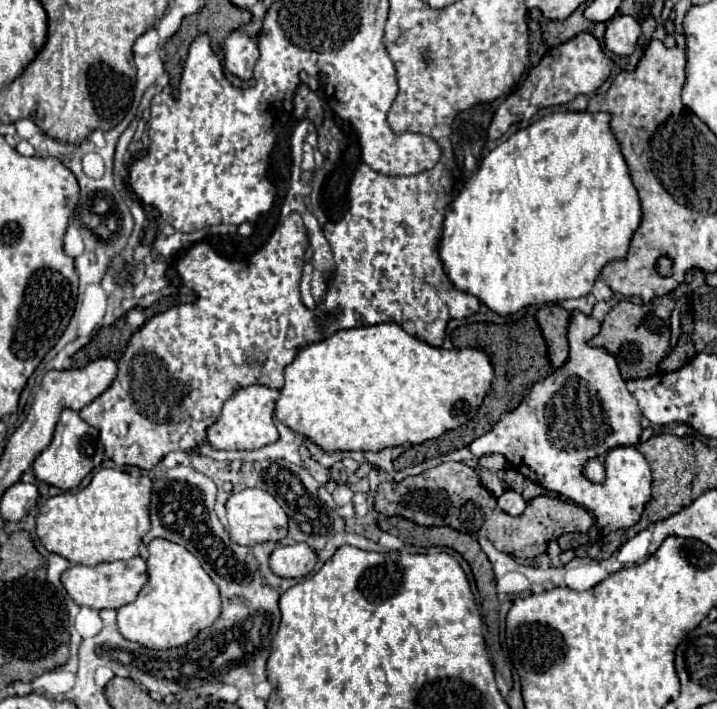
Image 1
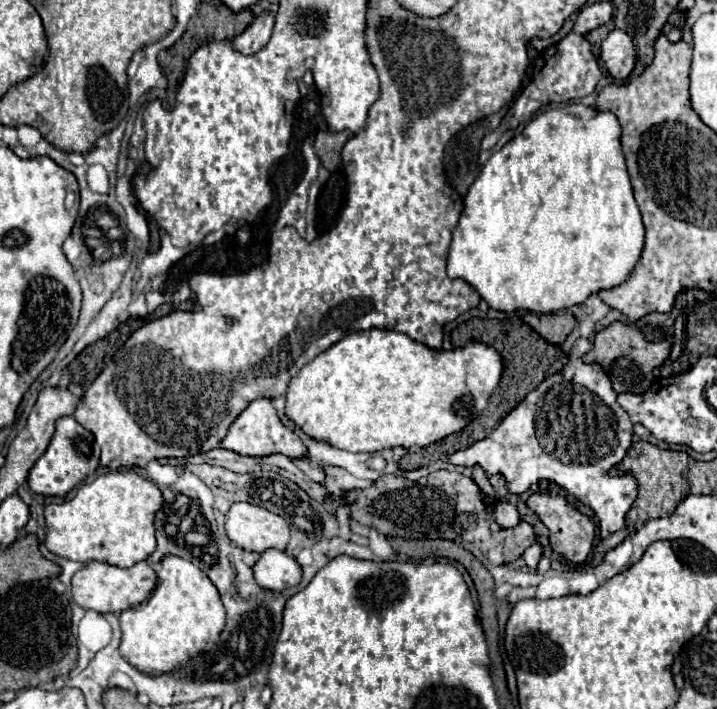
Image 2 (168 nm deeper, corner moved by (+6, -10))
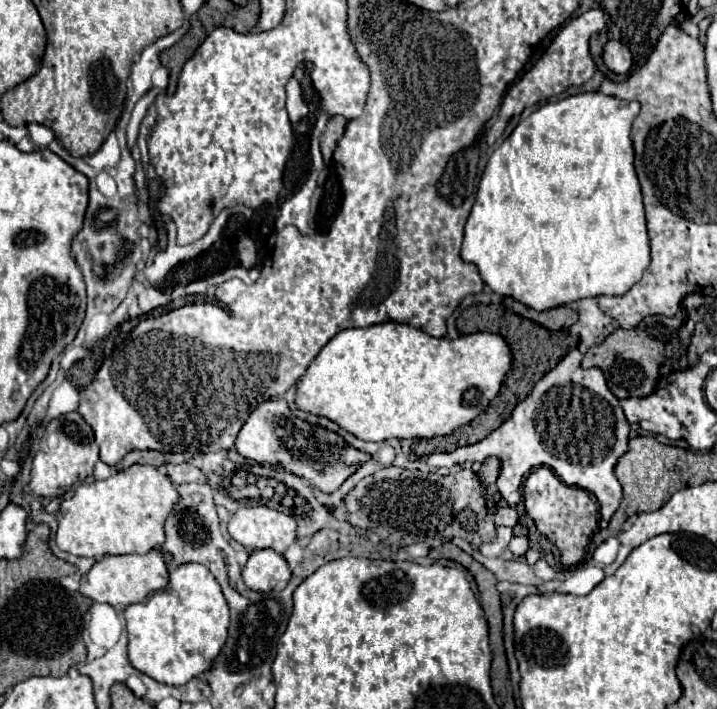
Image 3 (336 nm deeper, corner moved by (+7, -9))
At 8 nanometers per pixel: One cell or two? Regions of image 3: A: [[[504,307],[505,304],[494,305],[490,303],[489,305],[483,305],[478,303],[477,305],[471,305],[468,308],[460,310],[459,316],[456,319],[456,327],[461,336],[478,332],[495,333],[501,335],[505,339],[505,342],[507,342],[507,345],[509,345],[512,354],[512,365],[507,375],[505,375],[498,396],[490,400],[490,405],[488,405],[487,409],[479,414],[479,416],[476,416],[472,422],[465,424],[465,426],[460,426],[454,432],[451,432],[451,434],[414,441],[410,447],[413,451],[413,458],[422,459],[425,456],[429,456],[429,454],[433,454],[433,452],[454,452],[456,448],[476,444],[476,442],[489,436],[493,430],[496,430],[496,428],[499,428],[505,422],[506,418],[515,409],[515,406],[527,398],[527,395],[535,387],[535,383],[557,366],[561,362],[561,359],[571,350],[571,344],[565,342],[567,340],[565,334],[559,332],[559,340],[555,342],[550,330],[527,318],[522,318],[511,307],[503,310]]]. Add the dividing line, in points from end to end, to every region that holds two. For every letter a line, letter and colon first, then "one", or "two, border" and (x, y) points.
A: one

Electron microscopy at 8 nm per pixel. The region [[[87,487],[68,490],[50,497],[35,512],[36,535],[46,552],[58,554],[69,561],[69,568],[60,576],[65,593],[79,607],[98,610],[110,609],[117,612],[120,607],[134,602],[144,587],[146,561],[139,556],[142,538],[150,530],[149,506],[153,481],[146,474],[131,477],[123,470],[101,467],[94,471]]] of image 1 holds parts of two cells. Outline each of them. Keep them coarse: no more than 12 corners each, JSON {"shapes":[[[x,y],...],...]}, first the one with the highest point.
{"shapes":[[[101,467],[35,512],[71,566],[139,556],[153,481]],[[141,556],[69,566],[60,576],[79,607],[117,612],[144,587]]]}

